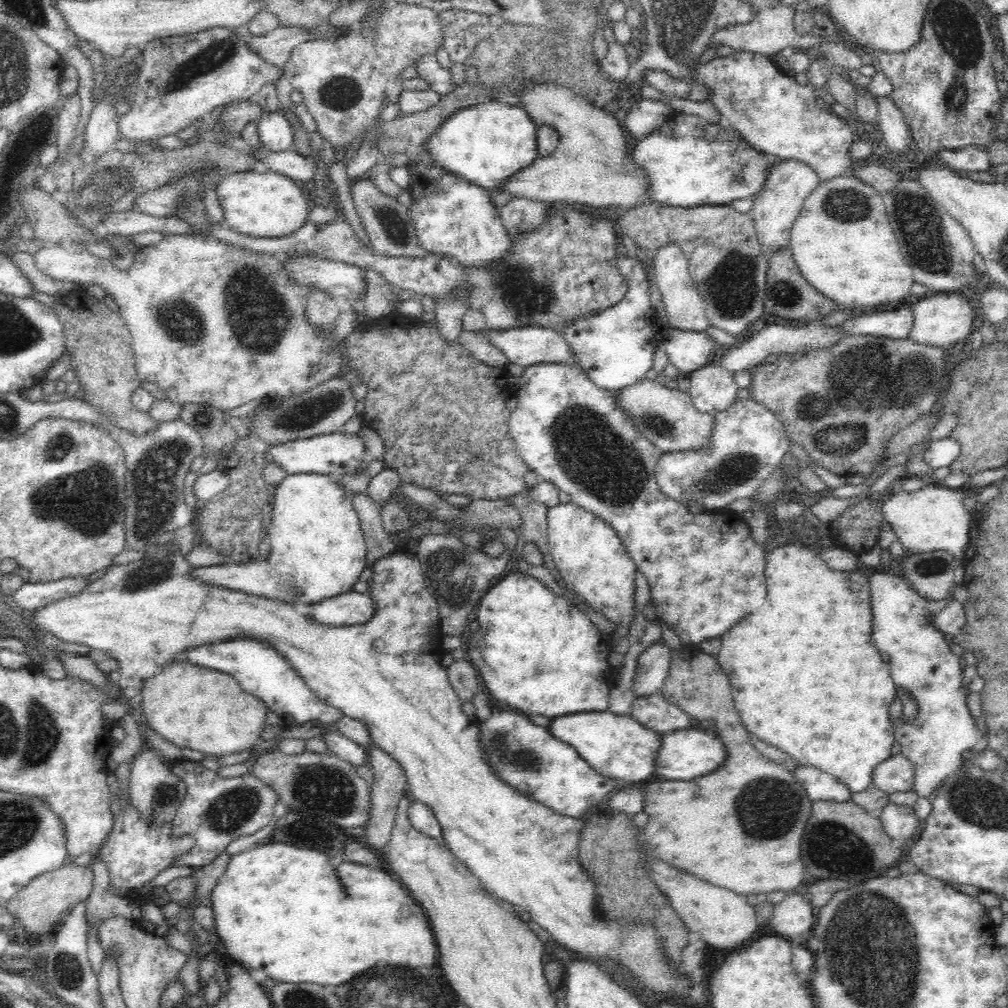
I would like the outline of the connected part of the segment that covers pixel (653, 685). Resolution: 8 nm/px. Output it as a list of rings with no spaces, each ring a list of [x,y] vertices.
[[[660,638],[658,642],[650,644],[638,654],[637,666],[634,678],[633,678],[633,693],[636,697],[648,696],[648,694],[654,694],[654,692],[660,692],[664,682],[669,675],[670,663],[672,652],[671,649],[666,646],[663,639]]]

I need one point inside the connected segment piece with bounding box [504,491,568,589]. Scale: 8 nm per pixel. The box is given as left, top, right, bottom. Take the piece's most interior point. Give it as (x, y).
(533, 515)

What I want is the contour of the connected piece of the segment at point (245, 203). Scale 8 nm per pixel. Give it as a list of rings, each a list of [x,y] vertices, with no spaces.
[[[274,171],[234,172],[222,176],[215,185],[217,200],[223,210],[223,221],[236,232],[256,238],[280,238],[288,236],[308,219],[307,192],[300,189],[291,178]]]

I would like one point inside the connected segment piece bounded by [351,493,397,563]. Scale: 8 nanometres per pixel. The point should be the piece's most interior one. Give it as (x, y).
(378, 543)

